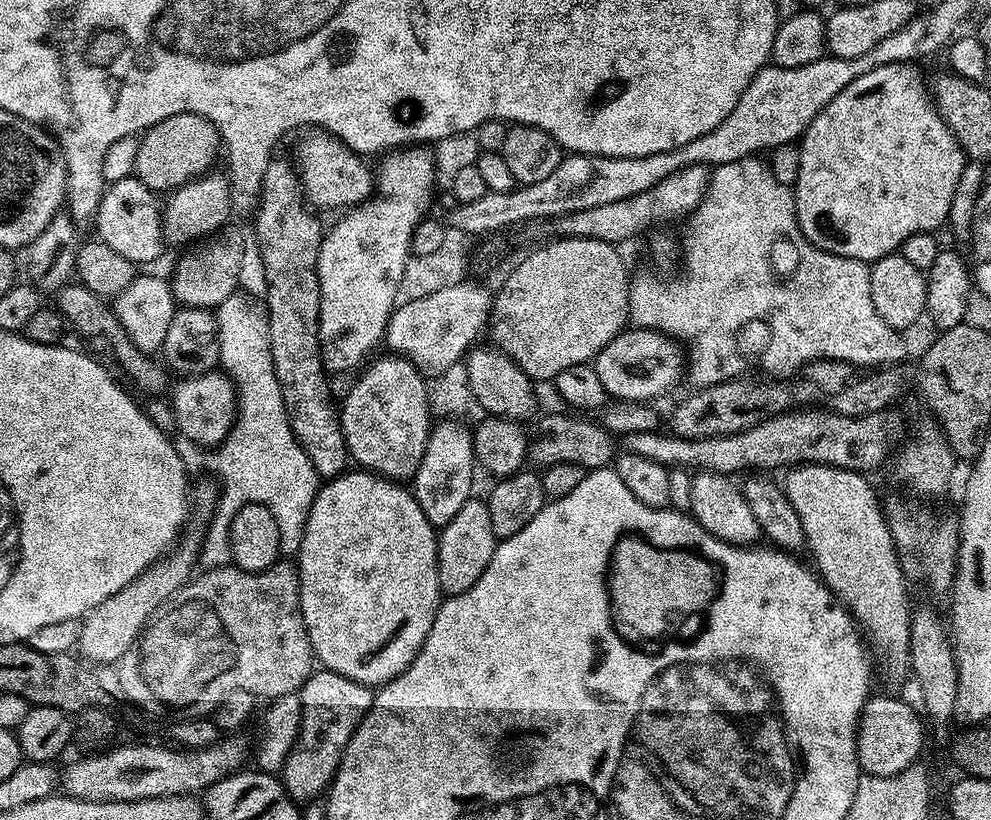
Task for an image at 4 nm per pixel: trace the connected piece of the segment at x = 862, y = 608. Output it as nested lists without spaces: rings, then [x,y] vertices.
[[[798,464],[795,467],[789,467],[786,474],[788,477],[782,480],[784,493],[788,496],[788,501],[794,506],[794,510],[798,514],[798,518],[802,518],[802,530],[804,531],[804,542],[807,551],[812,551],[811,563],[814,565],[815,571],[818,573],[825,586],[832,591],[832,595],[852,613],[853,620],[856,621],[869,649],[879,658],[879,656],[888,660],[888,668],[892,672],[896,672],[909,659],[908,647],[910,646],[911,618],[912,612],[908,608],[908,588],[909,581],[904,579],[904,572],[900,568],[900,556],[896,553],[896,543],[890,534],[890,526],[888,525],[888,517],[885,509],[882,507],[882,500],[876,497],[876,492],[872,489],[872,484],[867,475],[859,472],[852,472],[850,469],[833,468],[824,464]]]

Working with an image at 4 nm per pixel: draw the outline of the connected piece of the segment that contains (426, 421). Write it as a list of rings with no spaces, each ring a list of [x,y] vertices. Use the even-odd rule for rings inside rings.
[[[387,355],[381,360],[373,359],[359,373],[361,376],[353,382],[344,405],[339,405],[339,420],[347,455],[356,459],[361,469],[388,480],[408,482],[422,466],[434,415],[428,407],[426,377],[405,357]]]

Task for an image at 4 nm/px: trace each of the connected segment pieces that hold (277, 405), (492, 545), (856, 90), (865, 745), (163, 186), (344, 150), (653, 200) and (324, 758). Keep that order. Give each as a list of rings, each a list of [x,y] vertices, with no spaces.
[[[237,295],[218,307],[219,365],[236,385],[236,422],[223,444],[211,449],[204,464],[218,485],[212,521],[202,532],[198,564],[201,569],[226,568],[232,564],[230,526],[242,506],[266,506],[278,522],[280,554],[292,558],[299,553],[304,523],[316,491],[322,483],[306,450],[300,445],[288,418],[286,402],[271,358],[268,314],[248,296]]]
[[[473,498],[454,514],[454,518],[446,525],[445,528],[439,529],[438,539],[436,542],[436,569],[438,570],[438,582],[440,591],[445,597],[457,596],[478,578],[490,566],[490,558],[494,554],[498,537],[494,534],[494,526],[490,526],[490,510],[483,499]]]
[[[915,63],[887,64],[878,66],[878,70],[870,70],[870,74],[862,74],[862,78],[854,78],[854,82],[850,82],[850,86],[846,86],[846,90],[842,90],[842,94],[831,100],[818,114],[818,118],[810,122],[810,126],[800,137],[798,141],[800,165],[796,168],[796,184],[794,183],[796,221],[804,237],[815,248],[821,248],[824,252],[842,258],[875,262],[900,250],[911,235],[923,232],[935,233],[936,227],[947,221],[950,202],[954,202],[954,190],[958,187],[958,178],[962,178],[966,157],[952,129],[946,126],[946,122],[940,117],[940,111],[932,103],[929,85],[920,77],[920,72],[916,68],[919,67]]]
[[[869,695],[860,712],[860,723],[856,729],[856,757],[861,769],[869,776],[897,776],[921,759],[925,721],[921,713],[916,713],[906,701],[876,695]]]
[[[193,112],[174,114],[139,137],[138,162],[135,177],[157,194],[168,194],[183,184],[189,184],[197,176],[205,175],[213,167],[216,155],[221,155],[220,132],[205,116]]]
[[[323,130],[313,131],[313,136],[308,136],[296,148],[296,160],[294,159],[294,168],[299,175],[299,182],[302,185],[303,195],[306,197],[309,205],[317,204],[320,208],[340,208],[347,209],[349,206],[355,206],[364,203],[374,192],[374,172],[370,167],[367,168],[365,161],[357,157],[355,152],[336,139],[335,136]]]
[[[691,164],[658,182],[650,190],[638,194],[634,198],[622,198],[622,202],[610,202],[606,206],[590,206],[590,210],[568,212],[557,216],[547,225],[548,236],[552,238],[582,238],[597,240],[613,246],[620,246],[623,240],[636,236],[647,230],[651,224],[660,224],[663,220],[676,220],[696,211],[704,200],[708,189],[710,168],[707,164]]]
[[[327,670],[313,671],[300,687],[300,733],[296,746],[284,759],[282,783],[289,796],[297,802],[312,802],[325,795],[340,765],[342,754],[372,705],[373,689],[354,682],[342,674]]]

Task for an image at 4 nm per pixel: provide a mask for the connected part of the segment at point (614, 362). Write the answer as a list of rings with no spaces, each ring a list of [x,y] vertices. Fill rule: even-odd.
[[[631,327],[615,336],[593,361],[605,393],[617,401],[650,402],[674,387],[686,370],[683,347],[672,337],[648,328]]]

